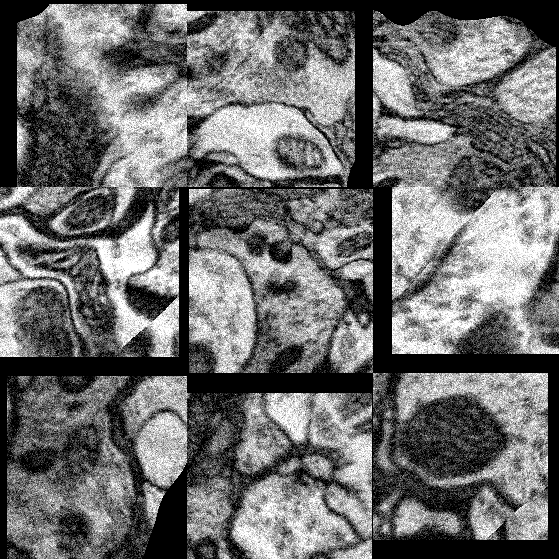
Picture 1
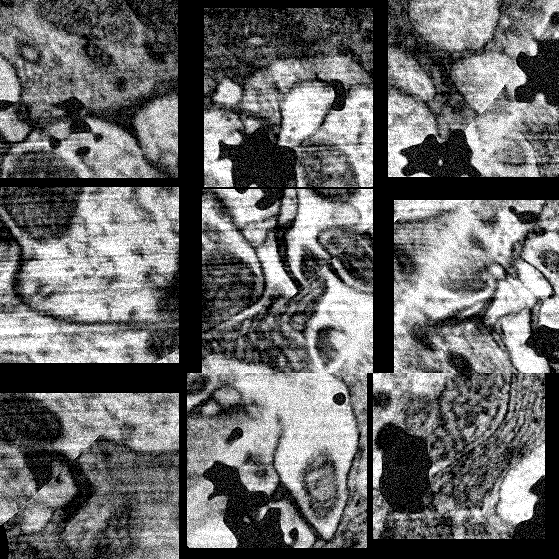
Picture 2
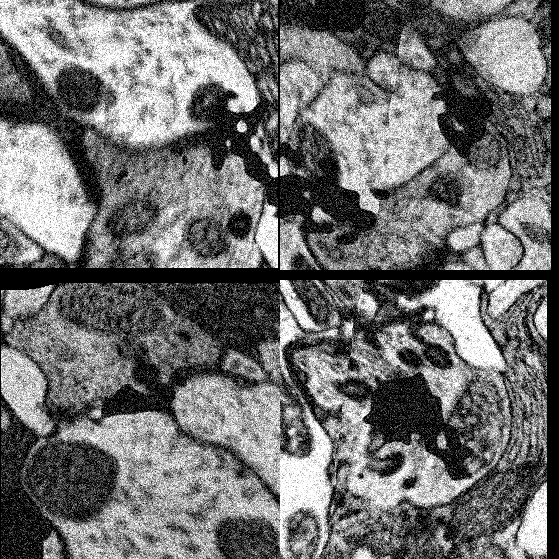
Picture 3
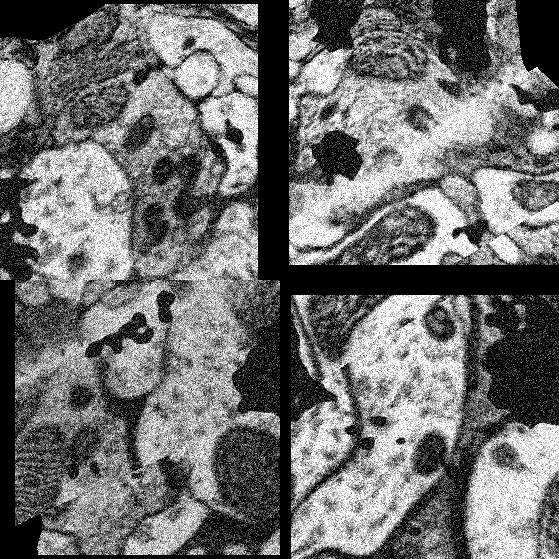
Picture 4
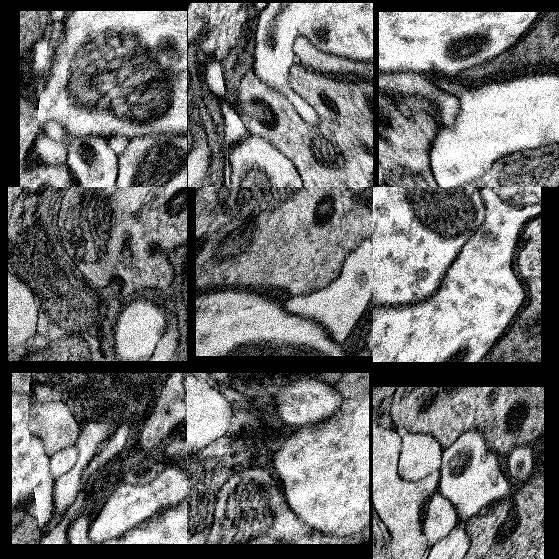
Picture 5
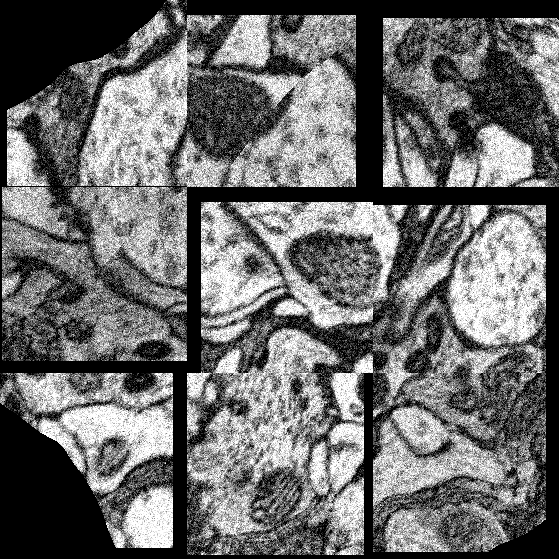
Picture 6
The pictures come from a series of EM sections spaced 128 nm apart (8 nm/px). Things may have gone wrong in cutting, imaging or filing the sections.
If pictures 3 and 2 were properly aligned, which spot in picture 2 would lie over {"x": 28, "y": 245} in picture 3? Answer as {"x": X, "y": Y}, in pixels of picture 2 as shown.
{"x": 46, "y": 516}

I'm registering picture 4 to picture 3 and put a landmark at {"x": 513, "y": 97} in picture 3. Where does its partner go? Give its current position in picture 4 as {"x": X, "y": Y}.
{"x": 43, "y": 92}

